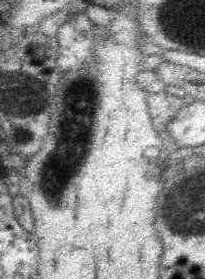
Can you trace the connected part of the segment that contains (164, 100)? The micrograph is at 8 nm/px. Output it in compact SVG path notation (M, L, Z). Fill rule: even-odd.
M166 90L161 93L147 95L147 110L151 114L153 127L160 133L165 133L165 123L171 121L179 109L183 107L184 100L176 96L175 90Z

